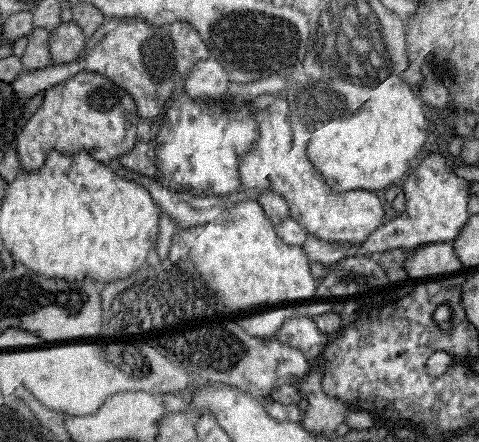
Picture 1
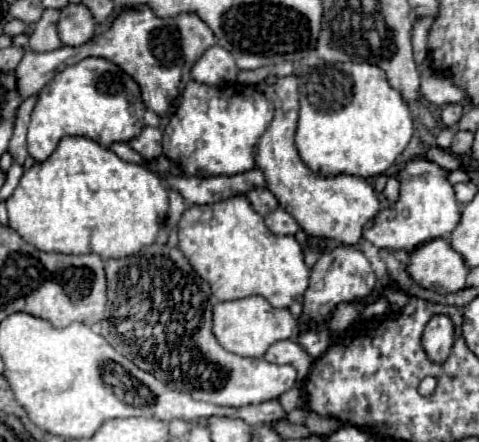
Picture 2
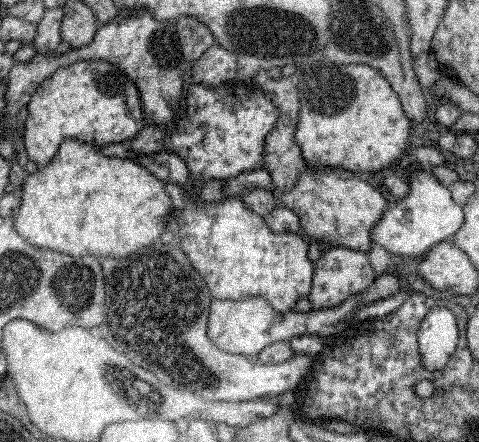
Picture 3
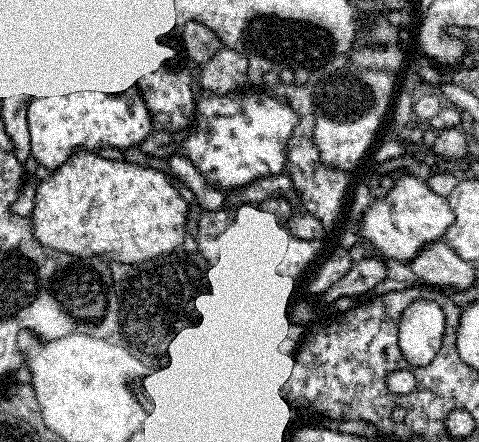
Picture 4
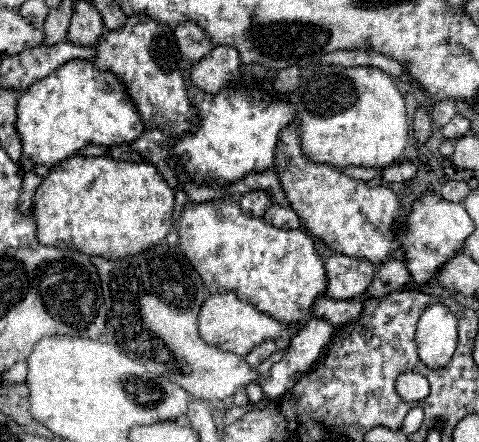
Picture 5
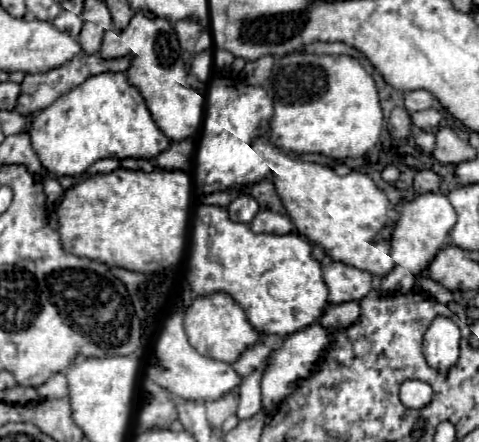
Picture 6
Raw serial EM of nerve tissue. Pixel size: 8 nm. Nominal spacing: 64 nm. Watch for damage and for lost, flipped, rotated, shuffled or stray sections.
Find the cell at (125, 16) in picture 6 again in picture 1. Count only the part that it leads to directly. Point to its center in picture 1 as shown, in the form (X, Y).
(87, 18)

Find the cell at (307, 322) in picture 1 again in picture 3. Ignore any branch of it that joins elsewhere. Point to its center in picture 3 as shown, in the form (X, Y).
(280, 352)

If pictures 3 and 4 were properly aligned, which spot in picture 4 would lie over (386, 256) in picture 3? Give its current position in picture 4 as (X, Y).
(365, 248)

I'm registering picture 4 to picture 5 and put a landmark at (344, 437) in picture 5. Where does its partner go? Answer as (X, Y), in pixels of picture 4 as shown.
(327, 431)

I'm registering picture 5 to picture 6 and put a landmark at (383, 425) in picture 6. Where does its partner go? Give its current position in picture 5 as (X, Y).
(377, 416)

